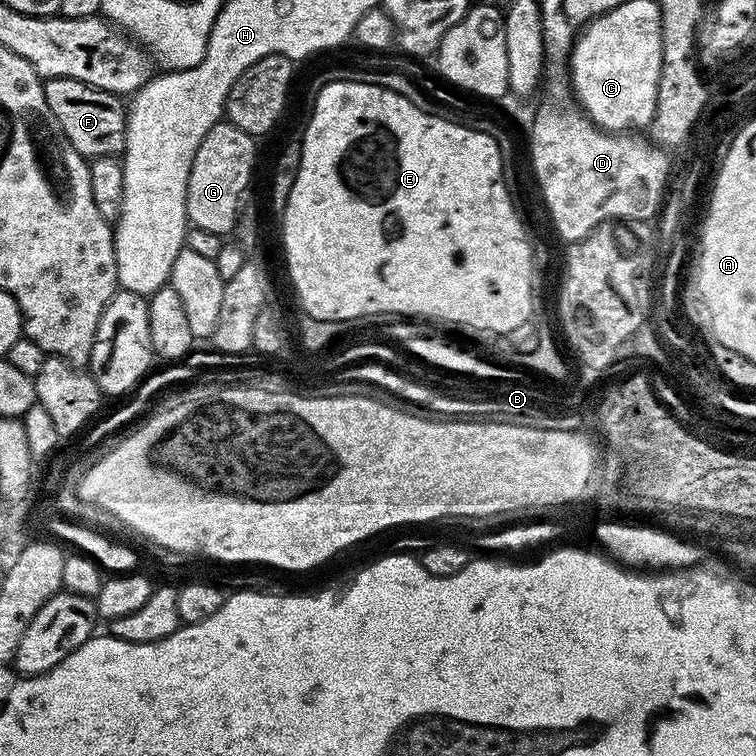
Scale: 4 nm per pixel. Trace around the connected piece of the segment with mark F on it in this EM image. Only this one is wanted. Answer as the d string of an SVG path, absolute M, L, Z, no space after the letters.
M74 78L45 79L43 85L50 114L54 114L62 134L66 134L70 146L74 146L80 156L119 157L123 153L128 114L125 101L121 97L106 90L98 90L86 82L78 82Z

